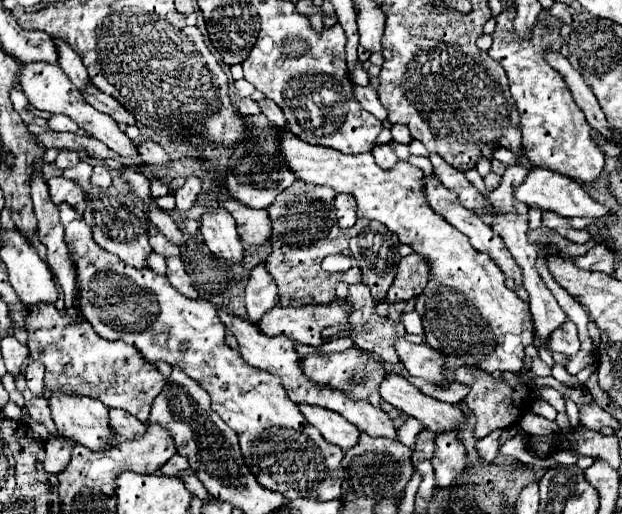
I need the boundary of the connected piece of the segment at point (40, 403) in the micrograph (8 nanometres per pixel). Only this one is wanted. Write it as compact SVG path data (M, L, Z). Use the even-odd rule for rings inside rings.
M22 373L16 377L16 387L18 387L18 391L24 395L24 399L26 399L26 407L28 407L30 417L36 419L36 421L40 421L40 423L48 429L48 433L58 439L60 433L58 433L58 429L56 429L56 425L54 425L54 421L52 421L52 417L50 417L50 407L48 407L46 397L36 397L36 395L26 387L26 379L24 379Z

